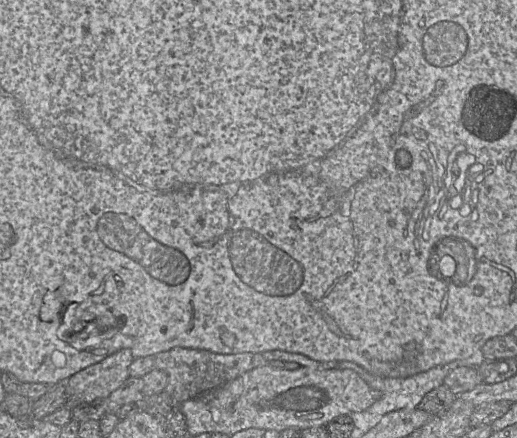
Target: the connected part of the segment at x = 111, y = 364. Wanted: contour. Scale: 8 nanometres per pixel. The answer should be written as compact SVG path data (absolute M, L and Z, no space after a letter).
M121 349L109 355L102 361L88 366L72 375L66 381L69 399L82 402L106 399L115 391L127 378L129 378L129 366L135 358L130 349Z

